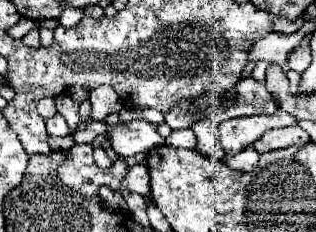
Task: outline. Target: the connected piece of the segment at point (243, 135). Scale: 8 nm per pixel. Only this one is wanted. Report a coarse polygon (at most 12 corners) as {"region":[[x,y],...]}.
{"region":[[283,110],[237,117],[215,128],[221,156],[233,156],[267,130],[295,124]]}

